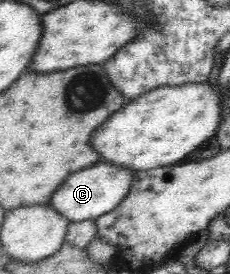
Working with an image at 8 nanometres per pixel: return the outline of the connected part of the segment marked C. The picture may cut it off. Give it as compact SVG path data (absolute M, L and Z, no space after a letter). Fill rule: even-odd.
M99 161L89 168L78 170L65 178L59 188L53 192L47 205L53 206L53 210L57 210L57 213L63 215L69 223L95 220L101 215L111 212L117 204L120 204L121 198L127 196L133 173L135 172L132 172L131 169L123 169L121 166Z

